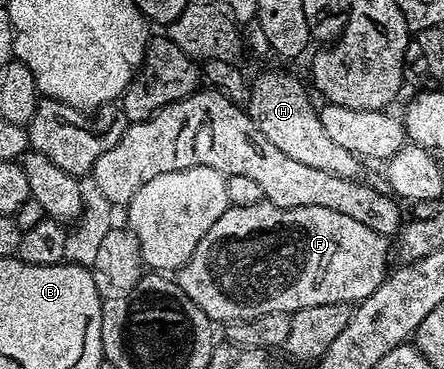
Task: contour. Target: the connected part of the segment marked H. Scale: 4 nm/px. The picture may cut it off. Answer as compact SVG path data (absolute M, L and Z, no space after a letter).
M262 71L249 84L250 98L248 114L252 122L288 157L309 165L311 169L324 169L336 177L358 179L358 156L348 153L348 149L336 145L328 132L320 125L320 117L314 103L310 100L311 92L294 75L286 71Z

